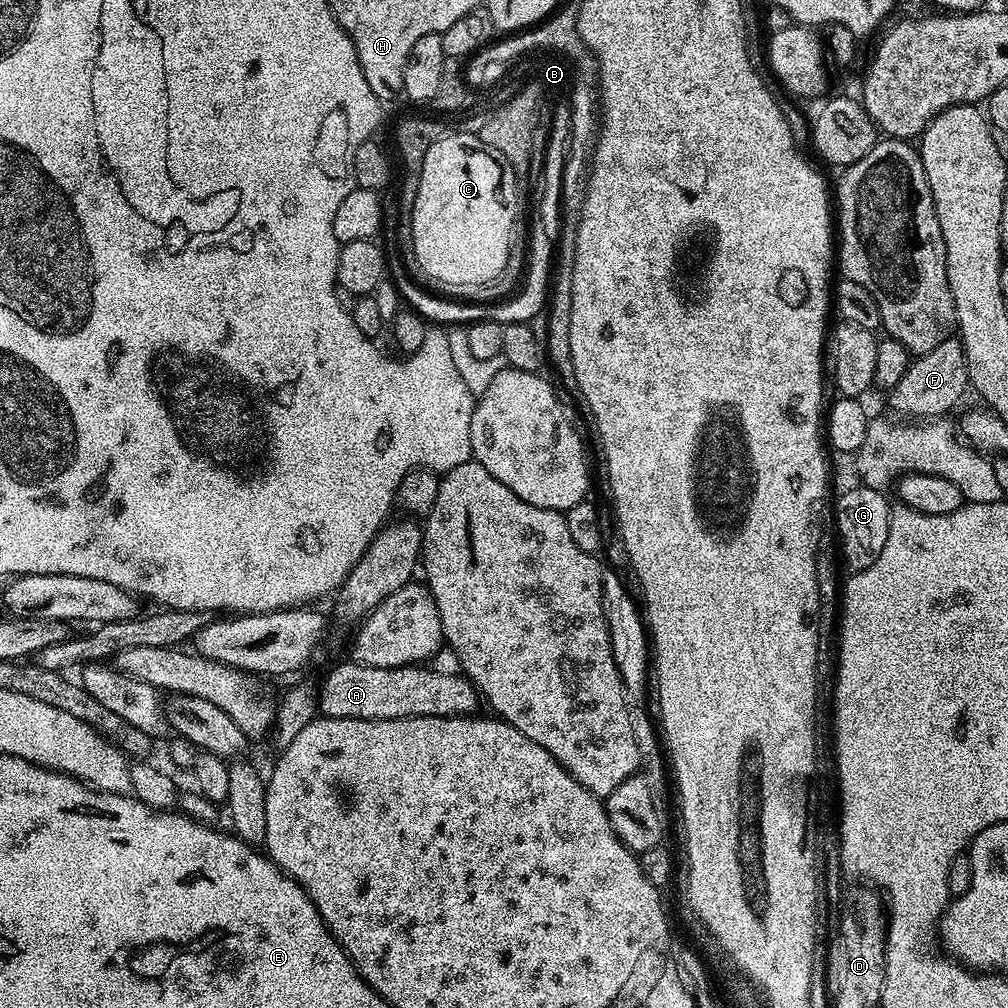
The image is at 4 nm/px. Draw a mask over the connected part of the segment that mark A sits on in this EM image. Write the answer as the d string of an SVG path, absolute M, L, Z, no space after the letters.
M347 662L348 664L340 664L337 668L332 668L328 672L328 677L324 681L319 681L318 697L319 711L324 716L336 716L338 718L354 718L357 722L361 720L397 720L398 718L410 718L411 716L466 716L477 711L476 700L478 704L478 693L476 687L469 682L467 676L463 674L455 674L451 676L448 672L431 672L428 666L405 666L403 668L375 668L374 666L366 666L355 662Z

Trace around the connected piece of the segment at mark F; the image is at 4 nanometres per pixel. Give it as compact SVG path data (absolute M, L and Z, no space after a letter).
M951 336L946 342L936 346L934 350L928 351L926 355L922 355L913 359L907 368L906 374L902 374L902 382L898 382L898 386L894 386L887 393L888 404L896 412L901 412L901 417L913 418L916 420L932 420L947 415L946 412L952 409L969 389L969 372L966 366L966 358L964 347L959 337Z

